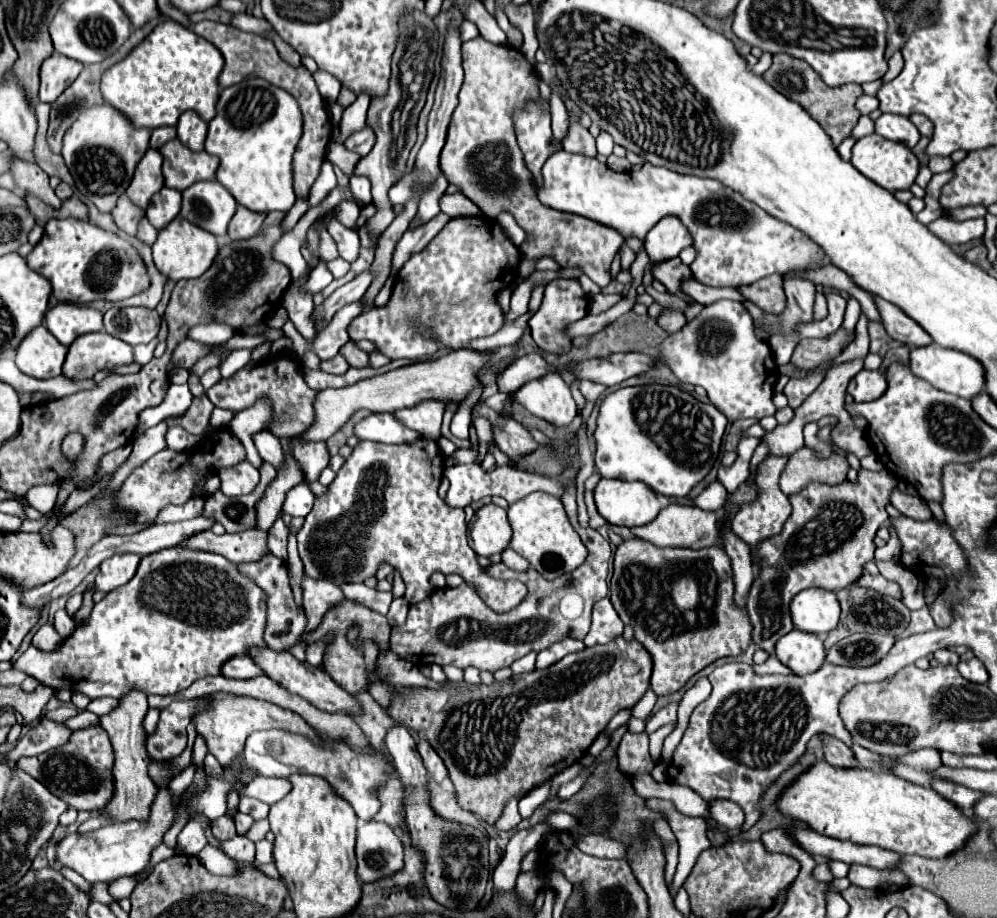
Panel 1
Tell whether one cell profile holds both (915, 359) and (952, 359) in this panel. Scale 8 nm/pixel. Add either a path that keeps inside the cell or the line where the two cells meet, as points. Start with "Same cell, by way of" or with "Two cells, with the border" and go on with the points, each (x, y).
Same cell, by way of (933, 359)

